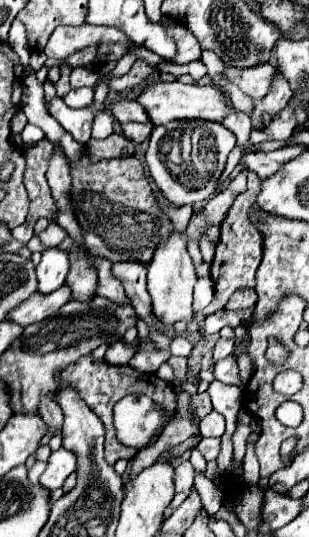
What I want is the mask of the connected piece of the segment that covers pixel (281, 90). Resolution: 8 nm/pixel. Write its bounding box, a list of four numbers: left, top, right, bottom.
[253,71,293,125]

